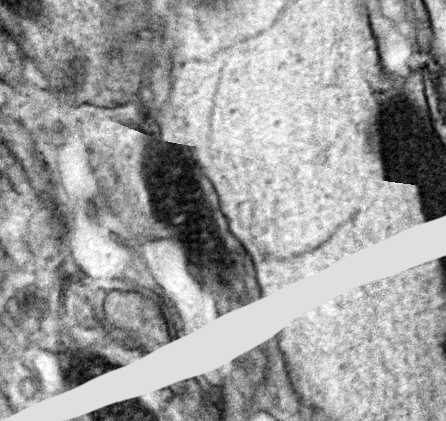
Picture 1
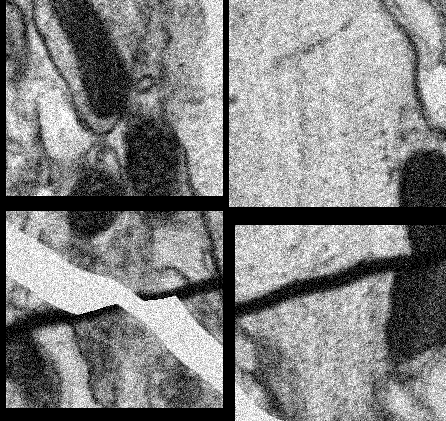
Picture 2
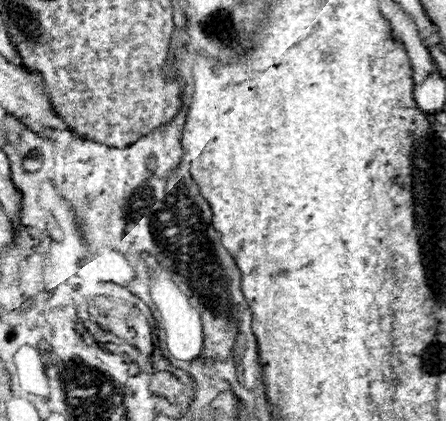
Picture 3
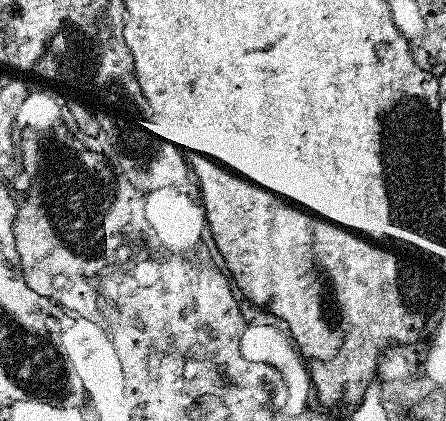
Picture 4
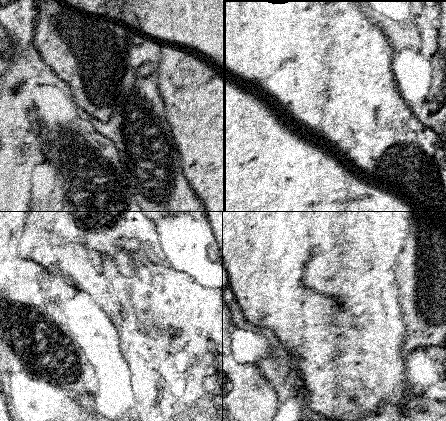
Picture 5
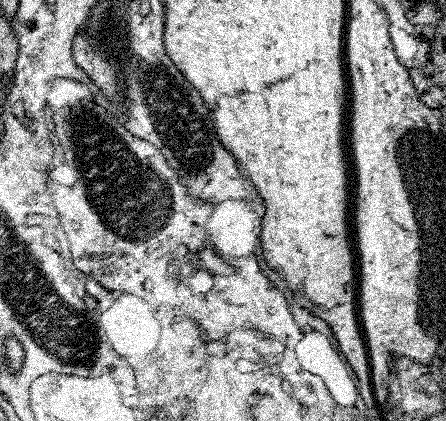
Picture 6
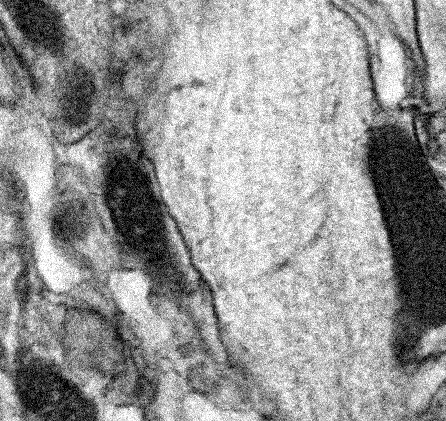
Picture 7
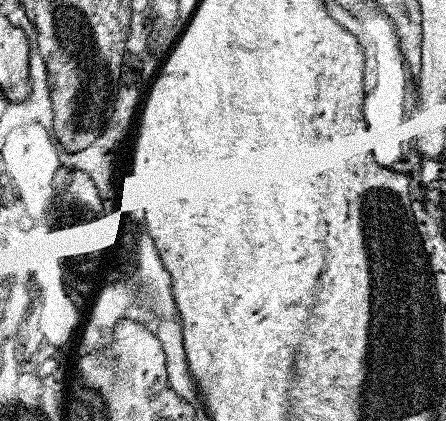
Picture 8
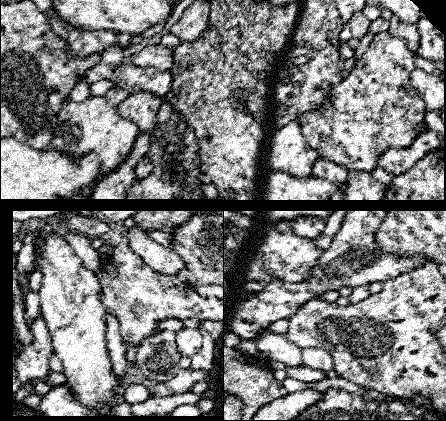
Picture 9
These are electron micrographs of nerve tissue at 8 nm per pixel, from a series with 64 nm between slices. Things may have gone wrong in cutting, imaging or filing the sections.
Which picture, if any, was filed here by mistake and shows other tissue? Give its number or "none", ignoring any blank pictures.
9

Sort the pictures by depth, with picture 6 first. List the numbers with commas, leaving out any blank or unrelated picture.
6, 4, 5, 2, 8, 7, 1, 3

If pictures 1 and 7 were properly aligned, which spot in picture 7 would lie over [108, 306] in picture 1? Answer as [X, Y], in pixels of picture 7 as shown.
[69, 325]

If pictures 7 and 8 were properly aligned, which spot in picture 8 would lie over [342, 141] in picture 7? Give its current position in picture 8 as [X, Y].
[337, 201]

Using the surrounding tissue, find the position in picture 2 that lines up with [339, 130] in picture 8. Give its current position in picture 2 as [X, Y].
[389, 113]

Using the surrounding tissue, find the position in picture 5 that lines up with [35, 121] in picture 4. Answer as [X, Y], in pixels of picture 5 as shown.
[43, 101]

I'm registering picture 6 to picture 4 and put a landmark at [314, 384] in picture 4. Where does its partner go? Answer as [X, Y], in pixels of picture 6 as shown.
[358, 397]

